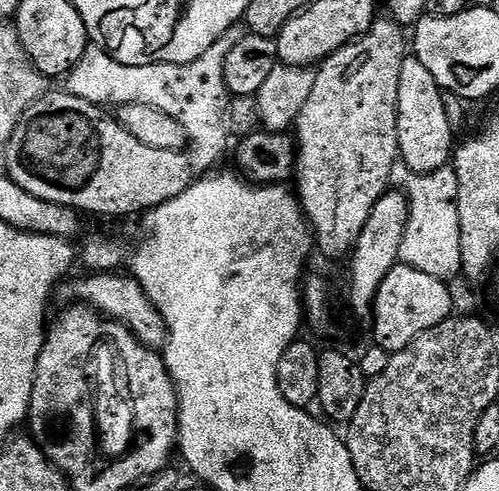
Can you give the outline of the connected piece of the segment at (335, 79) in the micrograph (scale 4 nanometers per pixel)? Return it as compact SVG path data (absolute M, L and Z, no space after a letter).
M378 17L373 27L360 38L349 42L339 52L335 52L330 58L320 63L315 73L315 88L311 88L311 97L307 104L303 104L303 112L297 118L295 131L297 130L297 150L295 146L295 178L297 174L296 197L301 204L301 211L305 214L305 220L309 223L309 229L313 231L313 240L318 251L322 250L329 258L344 259L352 251L353 246L359 240L359 232L363 232L363 224L367 224L367 216L371 216L371 208L390 189L392 166L399 158L396 136L397 101L399 100L400 72L403 69L403 62L407 57L407 38L403 35L402 27L388 17Z

